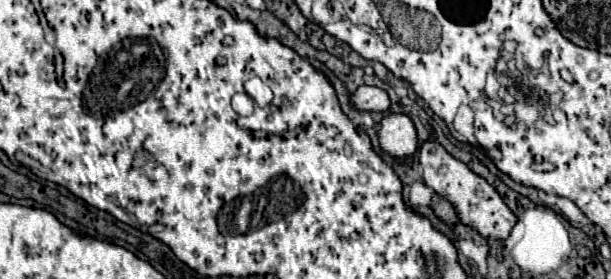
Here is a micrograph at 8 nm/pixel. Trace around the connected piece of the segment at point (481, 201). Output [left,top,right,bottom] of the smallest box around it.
[420,140,518,240]

